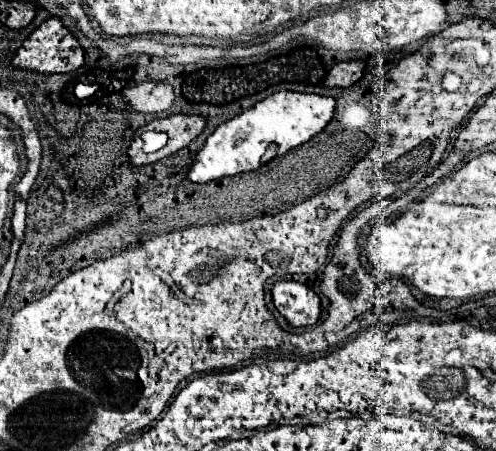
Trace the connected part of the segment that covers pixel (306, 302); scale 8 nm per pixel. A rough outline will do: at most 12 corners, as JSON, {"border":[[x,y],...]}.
{"border":[[279,280],[273,304],[291,326],[313,326],[321,316],[315,290]]}

